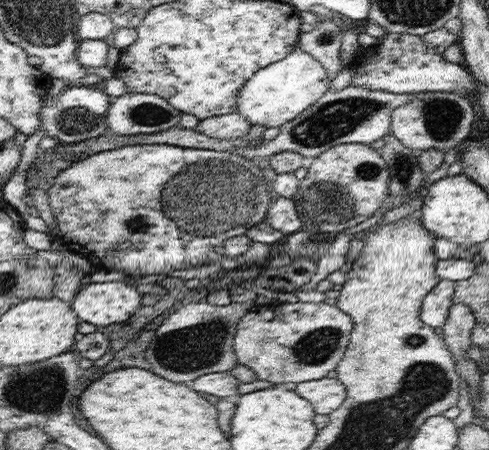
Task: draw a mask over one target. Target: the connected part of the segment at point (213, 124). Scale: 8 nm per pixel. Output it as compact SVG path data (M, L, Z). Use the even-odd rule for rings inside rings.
M237 111L228 115L219 115L199 121L196 131L211 138L239 138L246 136L252 127L244 116Z

